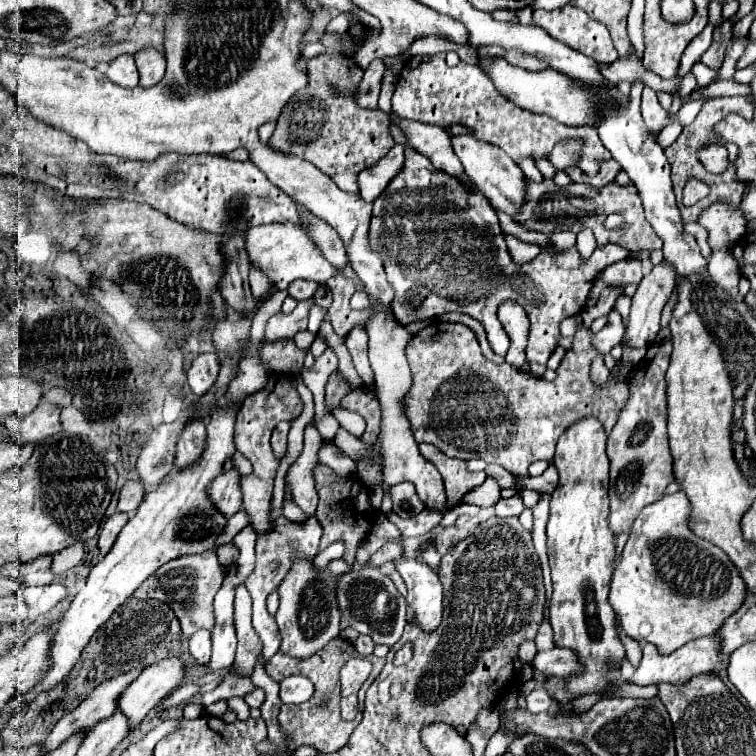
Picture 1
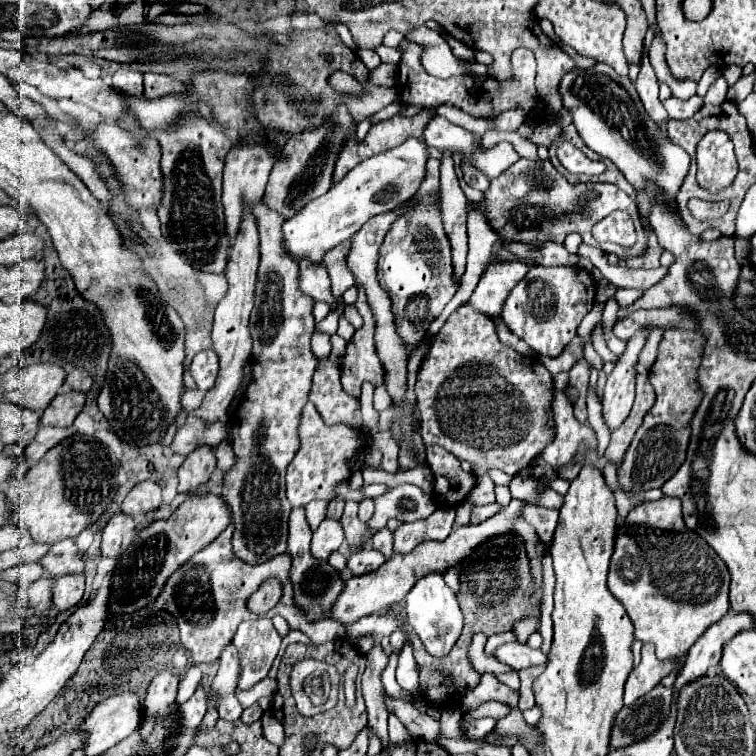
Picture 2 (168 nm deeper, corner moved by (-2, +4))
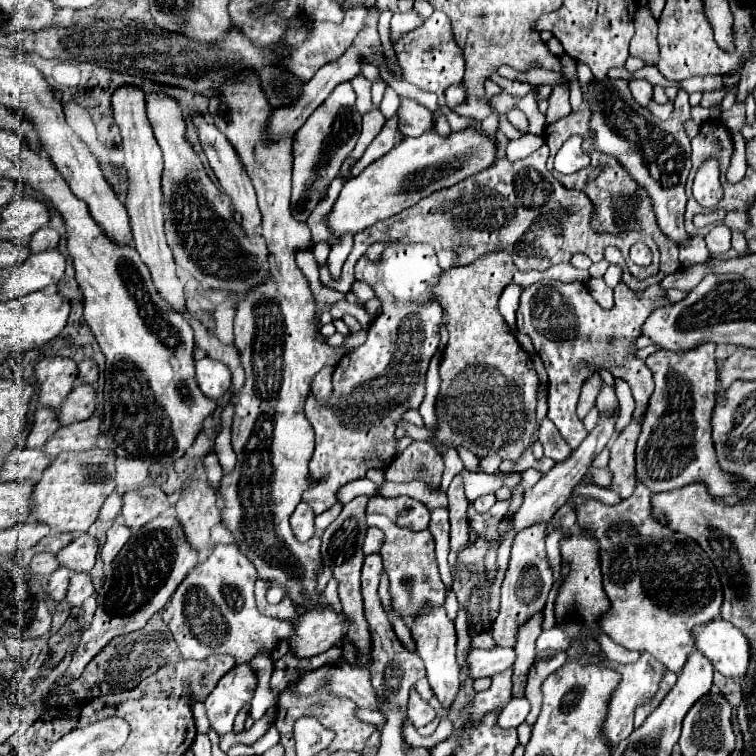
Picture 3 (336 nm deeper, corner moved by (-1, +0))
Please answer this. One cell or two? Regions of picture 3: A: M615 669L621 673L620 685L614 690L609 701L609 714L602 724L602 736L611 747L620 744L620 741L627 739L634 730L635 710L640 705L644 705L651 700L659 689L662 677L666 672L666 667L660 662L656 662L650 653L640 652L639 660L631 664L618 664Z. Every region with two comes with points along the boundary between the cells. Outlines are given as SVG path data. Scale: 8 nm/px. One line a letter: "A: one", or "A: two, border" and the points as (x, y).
A: one

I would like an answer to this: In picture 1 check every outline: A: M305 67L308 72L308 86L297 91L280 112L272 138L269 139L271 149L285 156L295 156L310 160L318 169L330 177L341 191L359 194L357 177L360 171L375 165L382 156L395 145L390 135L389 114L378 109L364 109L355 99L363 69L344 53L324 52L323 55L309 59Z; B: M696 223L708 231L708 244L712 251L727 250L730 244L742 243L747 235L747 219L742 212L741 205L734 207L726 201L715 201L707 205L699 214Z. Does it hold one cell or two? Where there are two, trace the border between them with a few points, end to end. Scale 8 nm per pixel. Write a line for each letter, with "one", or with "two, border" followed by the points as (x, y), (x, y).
A: one
B: one

